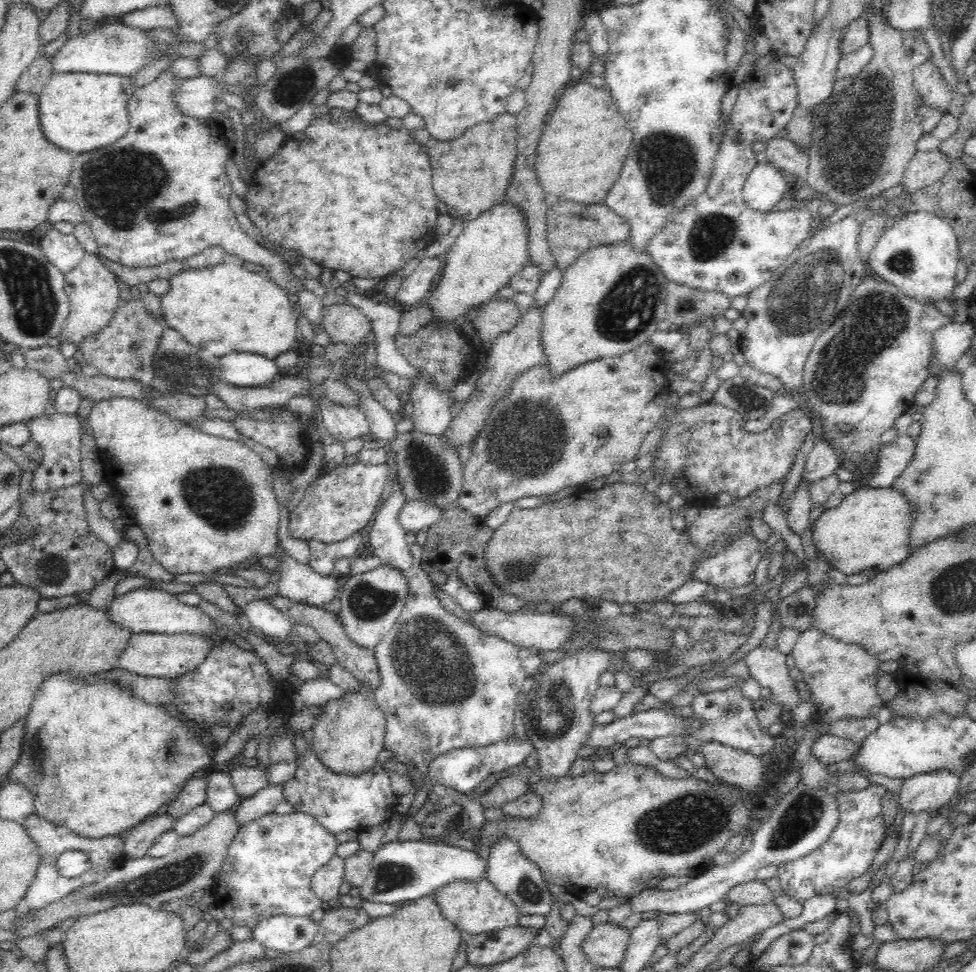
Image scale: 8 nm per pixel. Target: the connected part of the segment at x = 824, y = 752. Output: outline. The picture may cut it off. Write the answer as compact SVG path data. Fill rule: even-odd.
M824 733L812 743L811 753L820 763L827 766L853 758L860 745L860 742L852 742L836 735Z

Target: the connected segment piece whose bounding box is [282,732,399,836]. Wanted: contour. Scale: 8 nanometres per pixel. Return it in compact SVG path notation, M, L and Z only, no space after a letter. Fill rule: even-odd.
M303 732L294 734L297 770L294 778L283 782L284 800L290 802L294 811L306 813L320 823L330 835L337 835L346 830L365 829L369 826L388 822L395 813L394 806L399 796L392 790L390 777L382 765L362 774L334 773L324 766L315 750L307 749Z

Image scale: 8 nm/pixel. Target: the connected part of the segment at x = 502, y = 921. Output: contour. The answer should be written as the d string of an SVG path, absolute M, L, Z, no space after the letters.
M487 879L476 881L450 882L434 892L435 902L442 915L463 932L464 936L502 930L504 927L518 927L519 911L502 892L499 892Z

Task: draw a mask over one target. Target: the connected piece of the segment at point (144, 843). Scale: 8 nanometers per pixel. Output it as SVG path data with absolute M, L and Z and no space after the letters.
M154 814L142 824L134 825L130 830L126 830L120 835L124 842L124 855L128 859L144 858L148 856L148 848L154 844L164 832L174 828L175 820L165 814Z

